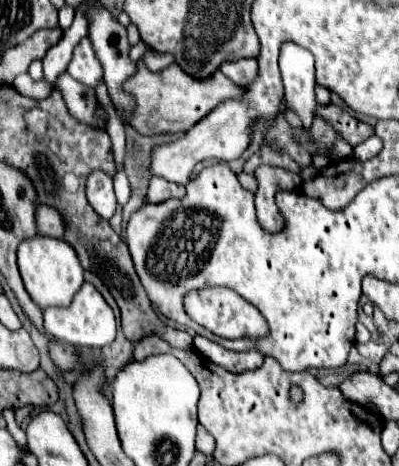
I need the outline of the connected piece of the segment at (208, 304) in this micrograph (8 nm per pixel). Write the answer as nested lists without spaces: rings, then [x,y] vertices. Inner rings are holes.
[[[209,288],[209,290],[199,290],[193,294],[187,294],[187,310],[193,314],[193,320],[207,330],[215,332],[221,338],[265,338],[269,334],[269,326],[265,318],[259,314],[253,304],[245,302],[237,292],[229,288]]]

